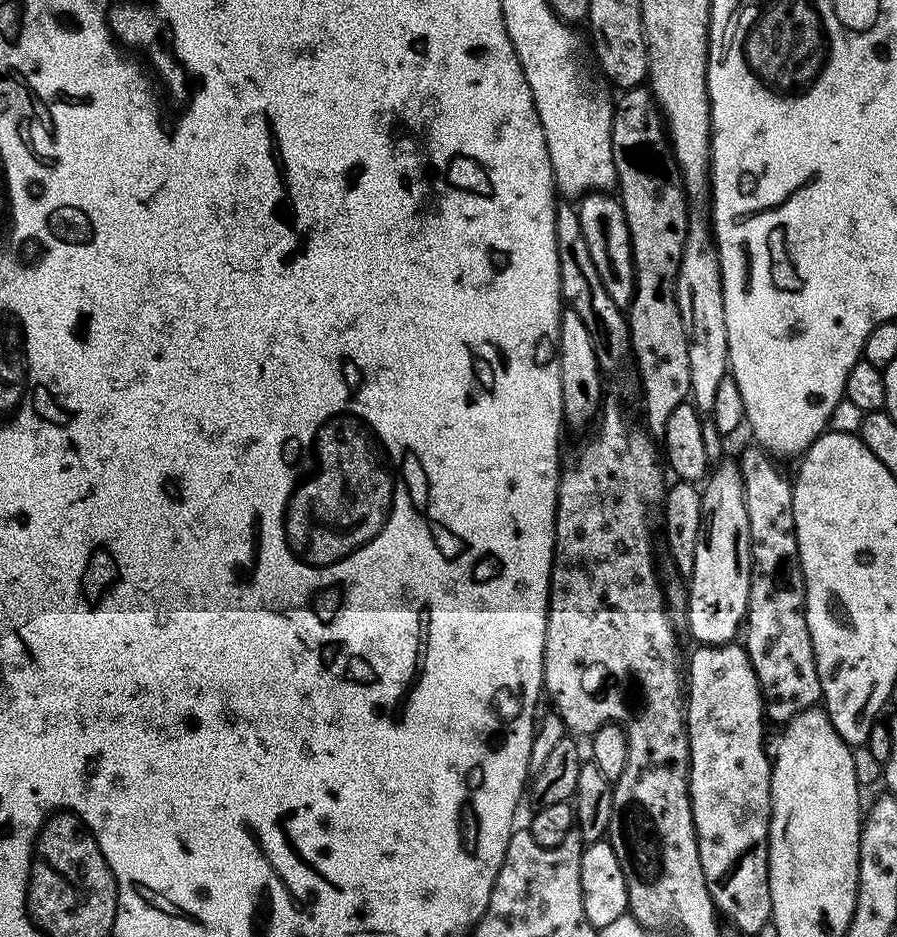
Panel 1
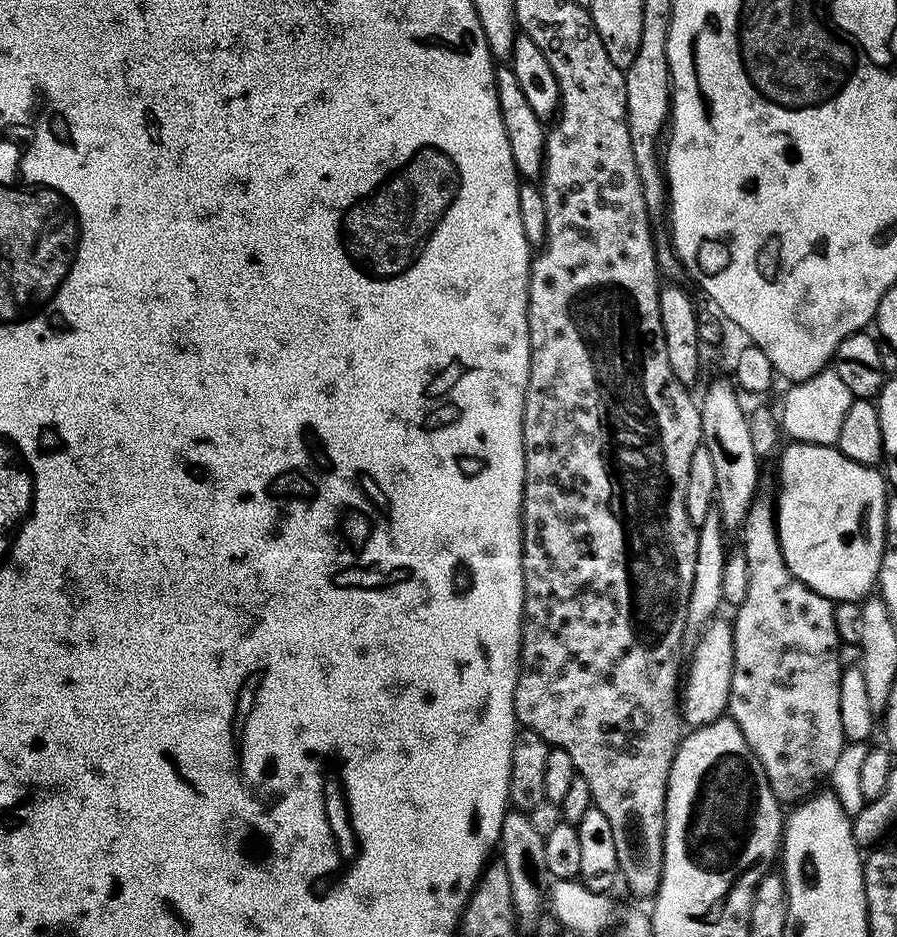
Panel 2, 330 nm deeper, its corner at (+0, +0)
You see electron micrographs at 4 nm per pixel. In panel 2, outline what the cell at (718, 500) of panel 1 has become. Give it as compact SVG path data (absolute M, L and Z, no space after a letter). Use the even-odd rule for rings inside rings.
M713 618L705 624L703 632L695 641L692 662L687 663L682 680L682 720L689 729L701 728L721 719L727 713L730 698L730 682L734 670L734 638L731 623L726 619Z

